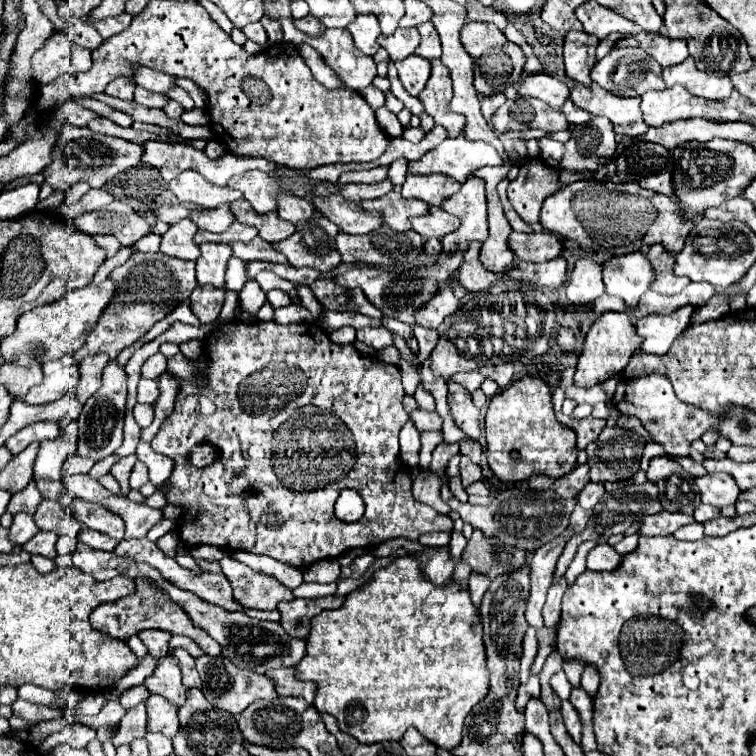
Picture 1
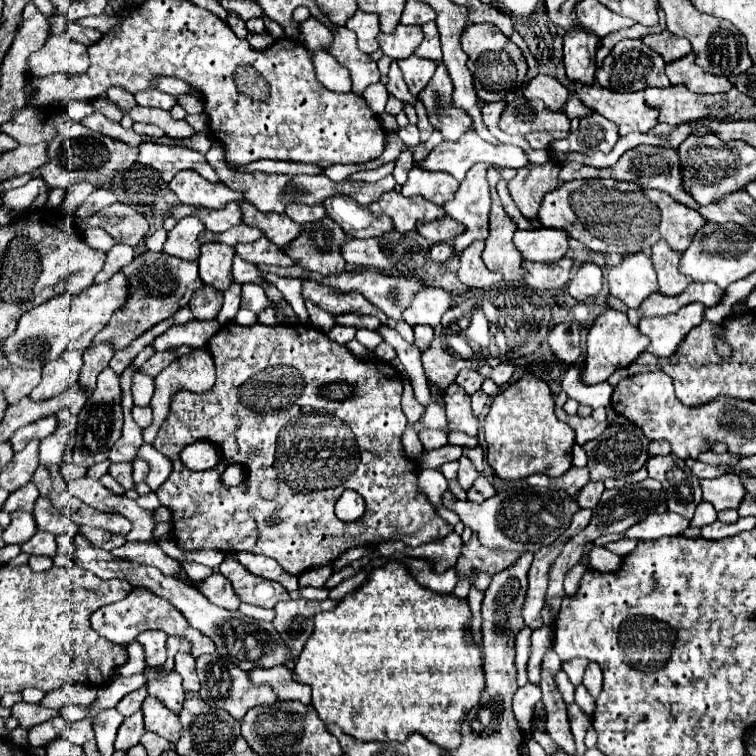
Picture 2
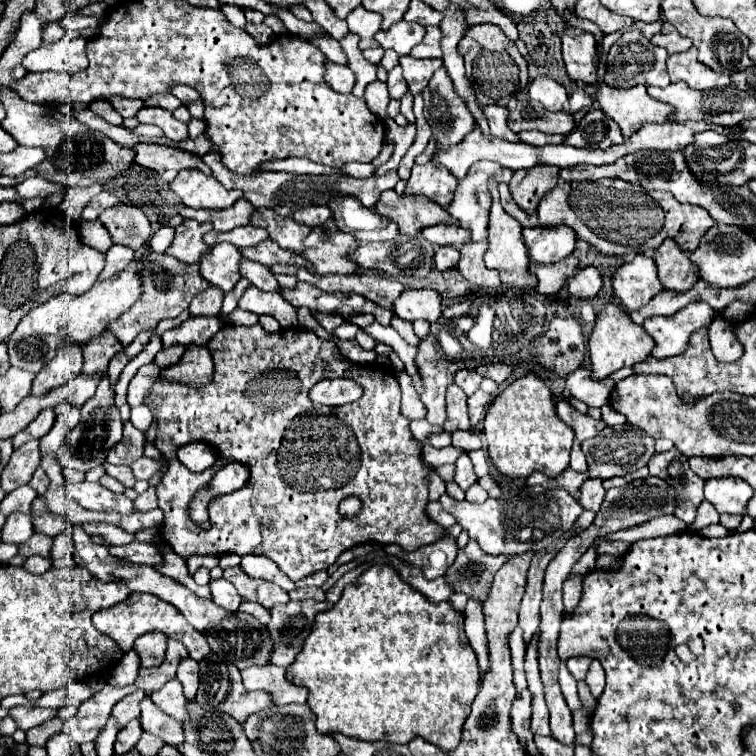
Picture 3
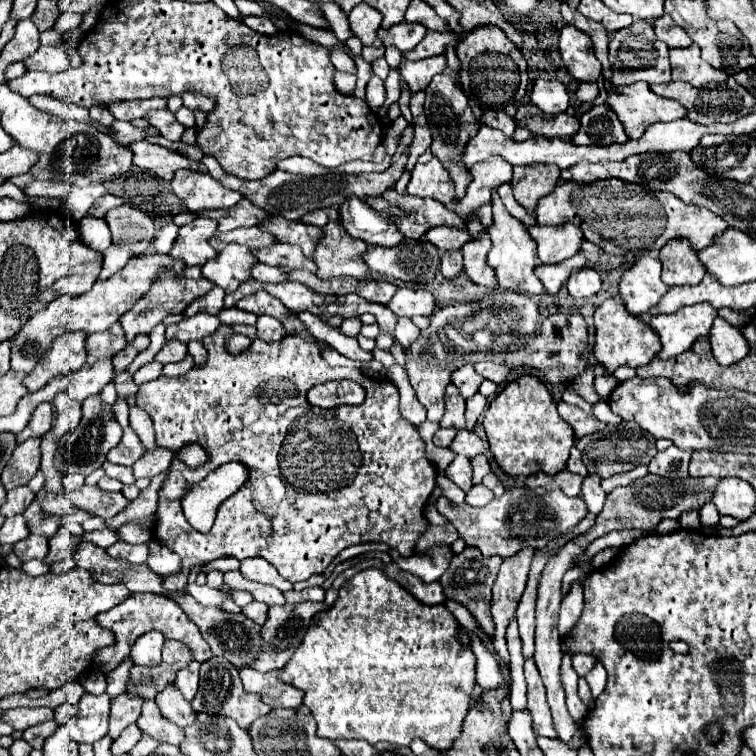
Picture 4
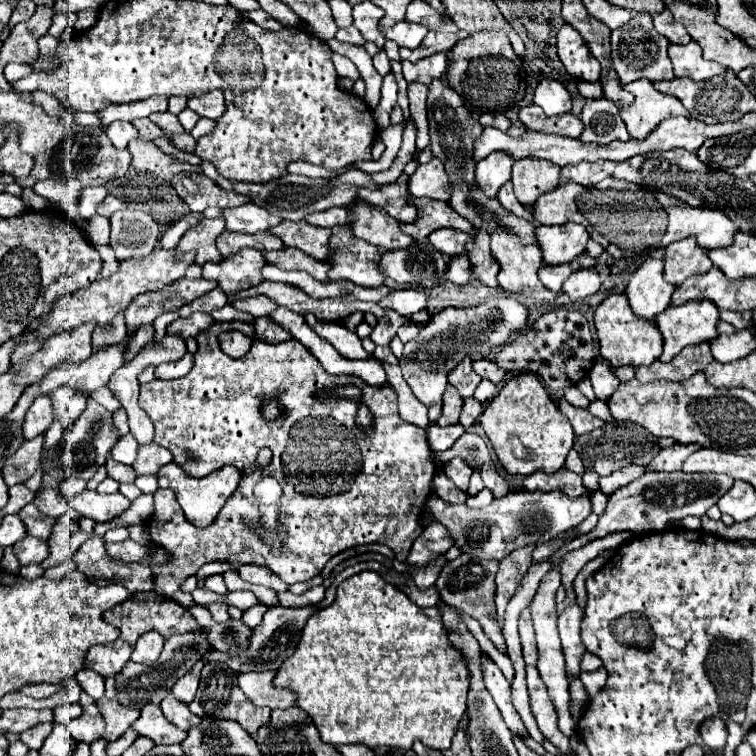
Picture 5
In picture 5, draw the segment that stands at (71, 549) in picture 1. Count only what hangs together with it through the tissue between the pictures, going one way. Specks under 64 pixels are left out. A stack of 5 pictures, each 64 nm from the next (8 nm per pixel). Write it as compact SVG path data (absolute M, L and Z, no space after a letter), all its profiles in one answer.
M58 522L54 526L54 532L48 538L48 548L50 548L50 556L44 562L40 562L42 568L58 566L58 564L66 562L72 556L72 550L70 550L70 530L62 522Z

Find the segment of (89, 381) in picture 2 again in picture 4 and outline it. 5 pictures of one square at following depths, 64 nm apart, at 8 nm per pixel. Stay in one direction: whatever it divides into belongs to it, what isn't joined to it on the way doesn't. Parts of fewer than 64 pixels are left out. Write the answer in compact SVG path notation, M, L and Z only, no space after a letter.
M114 324L112 328L108 328L104 332L90 334L86 338L86 352L88 352L88 360L86 362L94 364L100 358L112 358L124 346L126 346L126 340L124 340L122 328L118 328L118 324Z

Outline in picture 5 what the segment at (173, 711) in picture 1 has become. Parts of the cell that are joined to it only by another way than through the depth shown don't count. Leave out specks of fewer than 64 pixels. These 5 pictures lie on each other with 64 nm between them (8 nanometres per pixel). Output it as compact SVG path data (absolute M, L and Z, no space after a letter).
M144 704L140 718L132 724L132 728L140 736L152 738L156 744L180 744L186 738L186 732L170 724L156 704Z

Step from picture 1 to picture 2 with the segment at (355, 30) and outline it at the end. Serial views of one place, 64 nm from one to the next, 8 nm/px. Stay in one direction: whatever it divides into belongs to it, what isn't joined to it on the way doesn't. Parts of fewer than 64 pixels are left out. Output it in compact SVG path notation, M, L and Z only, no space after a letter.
M356 10L356 14L346 22L346 28L356 32L360 52L372 54L372 52L376 52L380 48L378 42L376 42L376 36L380 34L378 14L366 14L362 10Z

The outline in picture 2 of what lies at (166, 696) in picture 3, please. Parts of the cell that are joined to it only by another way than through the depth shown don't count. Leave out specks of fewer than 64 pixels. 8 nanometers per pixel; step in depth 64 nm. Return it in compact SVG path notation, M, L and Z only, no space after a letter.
M176 670L166 672L162 678L158 680L150 680L146 684L148 694L162 700L162 704L166 704L166 708L170 708L174 714L178 714L182 710L182 702L184 702L184 688L182 688L182 678L178 676Z

